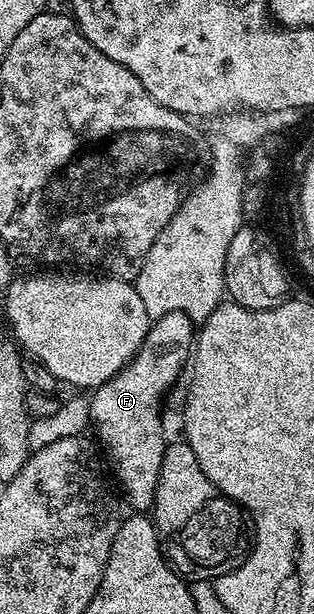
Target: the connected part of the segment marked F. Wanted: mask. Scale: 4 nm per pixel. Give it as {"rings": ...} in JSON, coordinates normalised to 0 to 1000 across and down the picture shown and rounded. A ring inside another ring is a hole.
{"rings":[[[427,583],[395,601],[382,601],[382,607],[369,607],[369,614],[357,614],[331,627],[296,632],[290,643],[299,645],[283,645],[280,650],[287,686],[296,700],[312,700],[309,720],[331,730],[331,741],[344,754],[344,746],[350,746],[376,787],[401,798],[404,816],[427,824],[417,827],[439,836],[475,834],[490,824],[510,757],[522,751],[522,731],[535,720],[529,702],[516,697],[516,648],[538,640],[541,629],[564,621],[567,609],[580,604],[580,591],[567,585],[452,583]]]}

